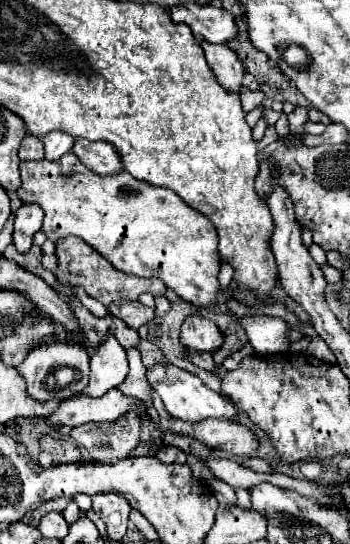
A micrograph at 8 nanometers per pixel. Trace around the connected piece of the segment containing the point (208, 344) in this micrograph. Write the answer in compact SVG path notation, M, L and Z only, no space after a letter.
M192 314L182 324L180 342L190 352L212 352L222 344L222 332L212 320Z

